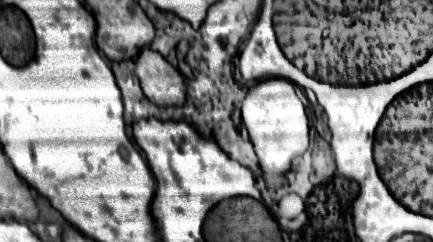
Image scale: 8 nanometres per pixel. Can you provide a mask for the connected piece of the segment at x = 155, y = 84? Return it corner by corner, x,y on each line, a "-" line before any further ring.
143,48
135,58
135,74
139,76
147,98
155,104
177,106
185,102
185,84
181,72
165,62
159,52

